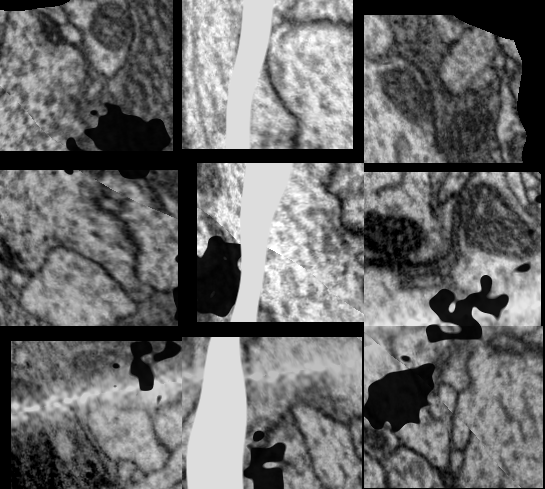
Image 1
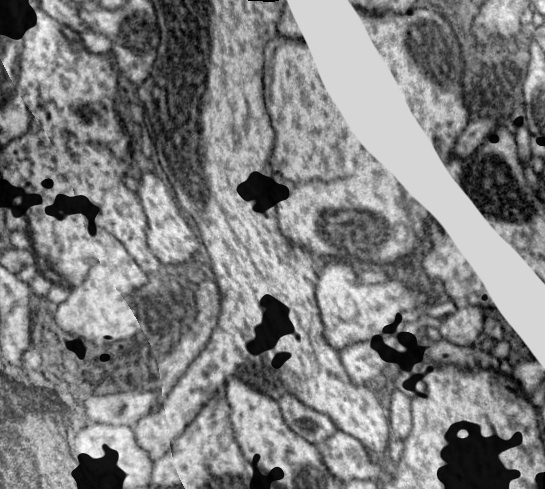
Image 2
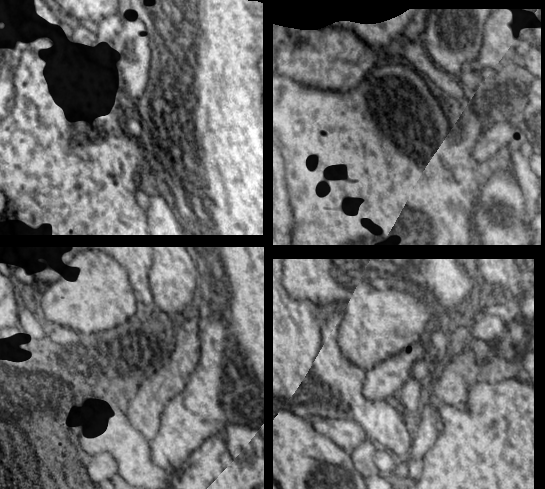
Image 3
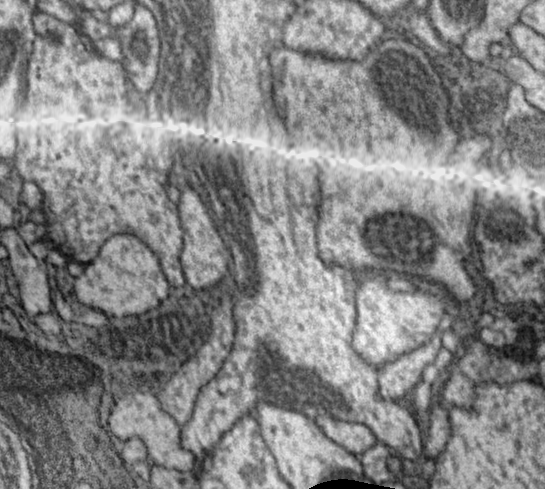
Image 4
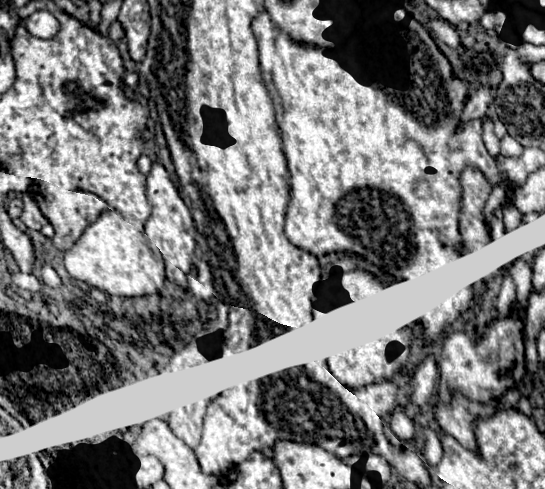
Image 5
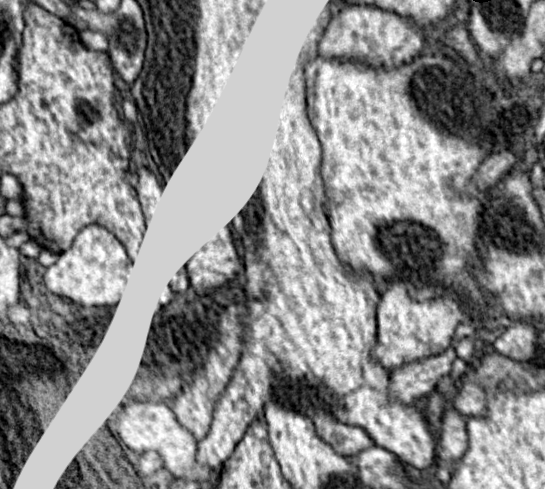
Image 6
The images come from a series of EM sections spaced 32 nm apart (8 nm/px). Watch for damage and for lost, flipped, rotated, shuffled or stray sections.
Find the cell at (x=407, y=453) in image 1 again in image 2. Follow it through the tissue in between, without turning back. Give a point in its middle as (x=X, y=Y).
(x=344, y=456)

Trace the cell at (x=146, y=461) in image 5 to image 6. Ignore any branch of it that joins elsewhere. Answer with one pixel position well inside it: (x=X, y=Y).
(x=151, y=462)

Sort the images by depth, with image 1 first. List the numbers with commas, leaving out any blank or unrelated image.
1, 2, 6, 4, 3, 5

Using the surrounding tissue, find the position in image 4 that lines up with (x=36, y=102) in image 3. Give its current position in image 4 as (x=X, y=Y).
(x=46, y=96)

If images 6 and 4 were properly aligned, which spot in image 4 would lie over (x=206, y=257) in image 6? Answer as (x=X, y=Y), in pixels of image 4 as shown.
(x=195, y=248)

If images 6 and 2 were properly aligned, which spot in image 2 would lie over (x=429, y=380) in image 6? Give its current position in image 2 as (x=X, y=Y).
(x=376, y=364)

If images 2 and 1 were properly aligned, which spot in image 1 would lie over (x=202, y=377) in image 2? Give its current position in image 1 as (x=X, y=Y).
(x=264, y=407)

